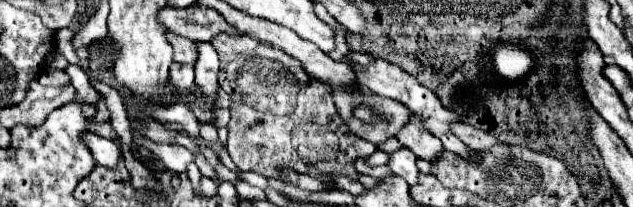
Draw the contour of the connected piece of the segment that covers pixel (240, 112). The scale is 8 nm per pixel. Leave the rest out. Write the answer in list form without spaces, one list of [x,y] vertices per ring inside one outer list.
[[[253,37],[243,39],[213,39],[213,47],[219,53],[221,69],[219,69],[219,87],[229,91],[231,95],[231,121],[227,125],[229,129],[229,155],[233,163],[241,171],[255,171],[265,177],[277,177],[277,167],[293,167],[305,175],[317,175],[325,179],[331,187],[337,189],[337,185],[331,181],[331,175],[347,175],[357,179],[355,159],[369,157],[375,151],[375,145],[353,135],[345,123],[341,123],[341,117],[337,115],[337,109],[333,105],[333,97],[329,95],[329,89],[317,81],[311,79],[301,63],[293,61],[293,57],[285,57],[283,51],[269,47]]]

